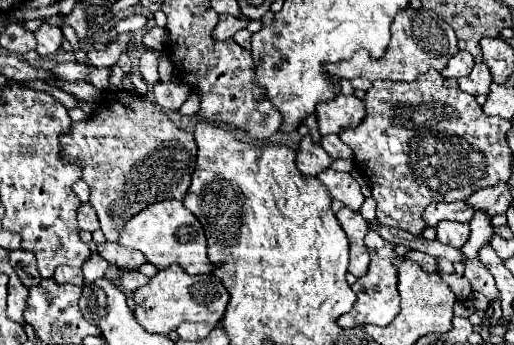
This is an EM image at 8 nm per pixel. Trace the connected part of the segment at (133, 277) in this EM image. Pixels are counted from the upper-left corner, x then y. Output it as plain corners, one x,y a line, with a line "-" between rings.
120,270
120,276
118,276
118,284
124,288
124,290
138,290
140,286
144,286
148,282
146,276
138,274
138,272
124,272

